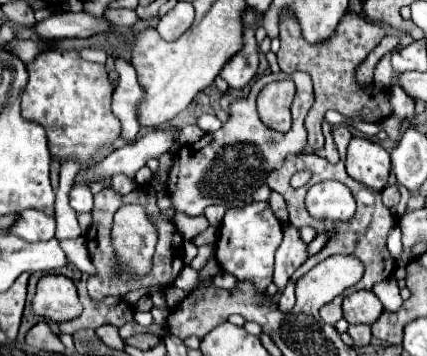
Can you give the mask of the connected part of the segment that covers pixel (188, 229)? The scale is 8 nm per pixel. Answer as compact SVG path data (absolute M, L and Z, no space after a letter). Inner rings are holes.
M175 211L175 217L173 217L173 219L175 219L175 225L177 225L179 233L183 235L183 239L193 239L193 237L197 237L199 233L203 233L203 231L209 227L205 215L187 217L185 213Z

